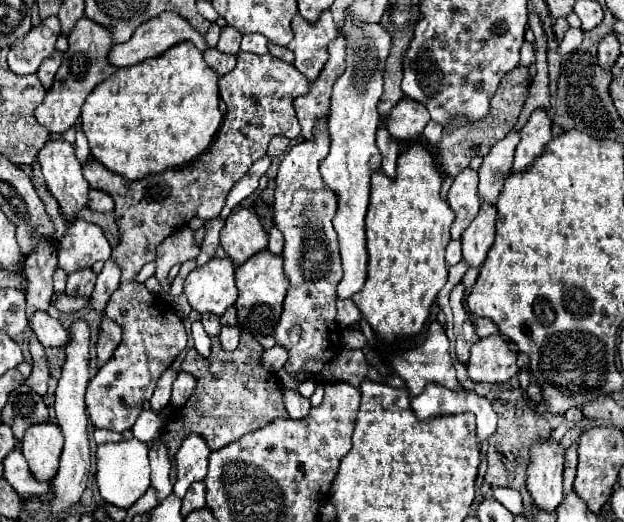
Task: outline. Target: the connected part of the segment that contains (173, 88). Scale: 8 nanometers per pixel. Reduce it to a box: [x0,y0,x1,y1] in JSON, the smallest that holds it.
[80,42,222,182]

